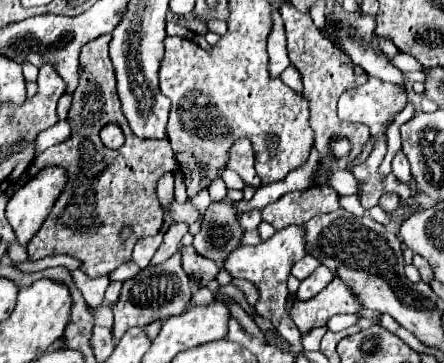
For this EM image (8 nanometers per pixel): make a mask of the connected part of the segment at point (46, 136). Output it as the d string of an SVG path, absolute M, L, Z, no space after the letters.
M57 122L55 126L43 130L43 132L37 136L37 140L35 140L37 152L43 152L43 150L47 150L47 148L51 148L51 146L55 146L55 144L61 144L63 140L67 140L69 132L71 132L71 128L69 128L67 122Z

